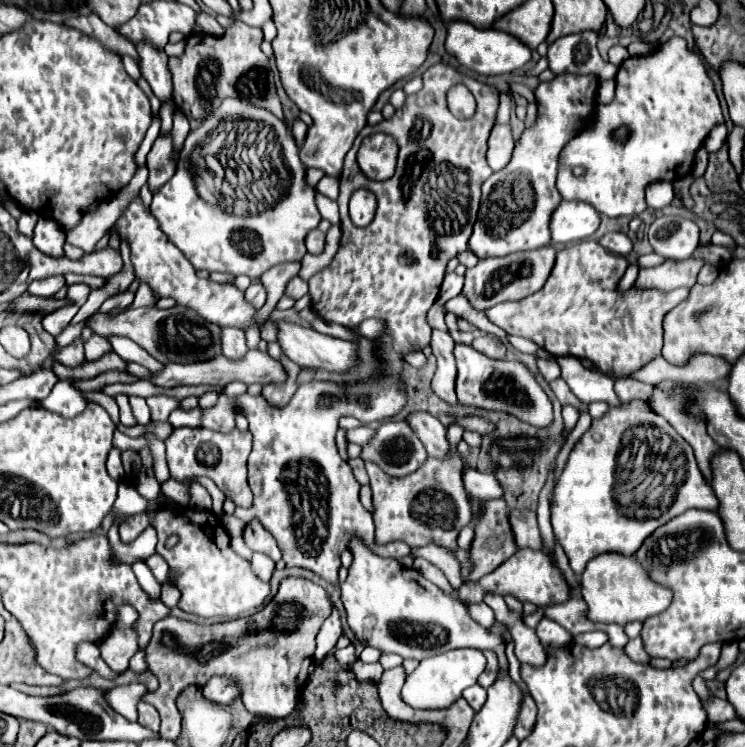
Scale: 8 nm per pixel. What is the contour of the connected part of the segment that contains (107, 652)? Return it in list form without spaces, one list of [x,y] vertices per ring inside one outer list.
[[[122,606],[120,608],[120,620],[112,628],[112,632],[100,642],[100,652],[104,662],[114,670],[114,672],[124,672],[128,668],[128,660],[136,652],[136,632],[132,624],[138,620],[138,612],[132,610],[132,606]]]

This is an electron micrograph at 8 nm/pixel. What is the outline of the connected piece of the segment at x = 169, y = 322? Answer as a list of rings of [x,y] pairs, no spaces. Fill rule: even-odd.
[[[142,306],[128,312],[122,312],[118,316],[108,316],[104,312],[96,312],[88,326],[98,336],[124,336],[140,344],[150,356],[154,356],[158,362],[200,362],[200,360],[212,360],[212,356],[220,354],[220,326],[206,322],[196,312],[184,306],[174,306],[168,310],[160,310],[156,306]],[[206,344],[218,344],[208,346]]]

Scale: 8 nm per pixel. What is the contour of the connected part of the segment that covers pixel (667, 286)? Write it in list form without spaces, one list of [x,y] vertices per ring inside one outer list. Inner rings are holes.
[[[690,258],[690,260],[682,260],[682,262],[666,260],[660,266],[640,270],[634,286],[638,290],[656,288],[660,292],[670,292],[670,290],[676,290],[682,286],[692,288],[692,284],[696,284],[696,276],[702,266],[704,266],[704,262],[698,258]]]

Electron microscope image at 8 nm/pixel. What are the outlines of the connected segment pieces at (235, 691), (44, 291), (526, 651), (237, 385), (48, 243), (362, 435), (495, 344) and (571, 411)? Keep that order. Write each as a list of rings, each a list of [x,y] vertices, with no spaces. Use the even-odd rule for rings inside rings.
[[[214,676],[212,680],[208,680],[208,684],[202,686],[202,694],[206,700],[212,700],[216,704],[230,704],[236,696],[240,696],[240,688],[230,678]]]
[[[50,276],[50,278],[44,278],[44,280],[34,280],[28,288],[28,292],[32,296],[52,296],[56,294],[60,288],[66,286],[66,280],[64,276]]]
[[[488,594],[484,598],[484,602],[494,610],[498,622],[508,624],[510,634],[512,634],[512,640],[514,640],[514,654],[516,654],[516,658],[520,662],[526,662],[526,664],[532,664],[532,666],[544,664],[546,652],[542,648],[536,632],[524,626],[522,614],[510,612],[508,606],[504,604],[504,598],[502,596],[496,596],[496,594]]]
[[[230,382],[230,384],[226,384],[224,386],[224,396],[228,396],[228,398],[232,398],[232,400],[236,400],[240,394],[244,394],[246,392],[246,384],[244,382]]]
[[[44,216],[38,218],[36,228],[34,228],[34,244],[38,250],[50,254],[50,256],[62,256],[62,244],[66,240],[66,234],[52,224],[52,220],[44,220]]]
[[[368,424],[368,426],[358,426],[358,428],[352,428],[352,430],[346,430],[346,438],[350,442],[356,442],[356,444],[364,444],[372,438],[374,434],[374,424]]]
[[[478,336],[472,342],[472,348],[476,348],[482,354],[486,354],[488,358],[496,358],[496,360],[504,358],[504,354],[506,354],[504,344],[498,338],[494,338],[494,336]]]
[[[564,406],[564,410],[562,410],[562,416],[564,416],[564,440],[568,438],[568,434],[572,432],[572,428],[576,426],[576,422],[578,422],[578,410],[574,408],[574,406]]]

